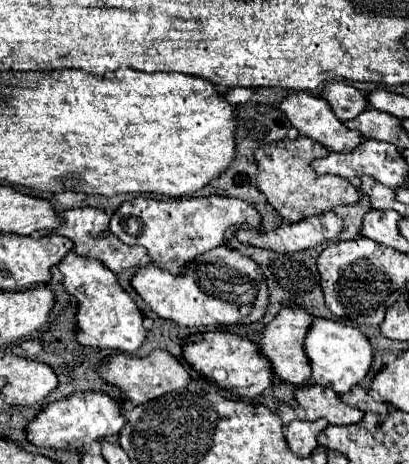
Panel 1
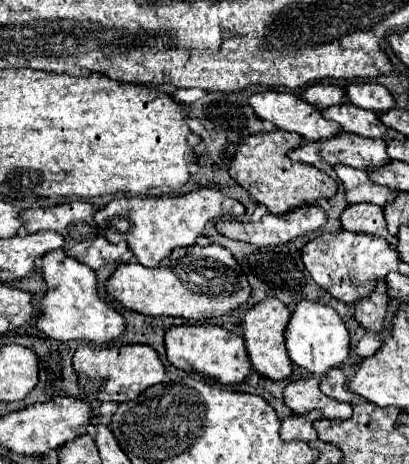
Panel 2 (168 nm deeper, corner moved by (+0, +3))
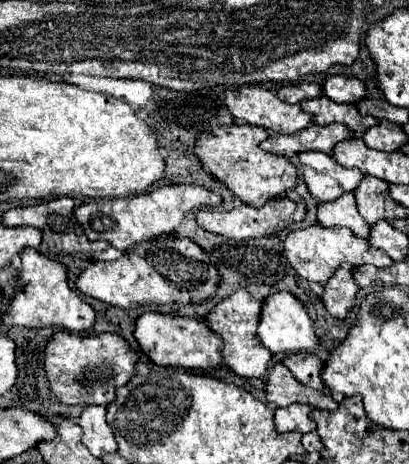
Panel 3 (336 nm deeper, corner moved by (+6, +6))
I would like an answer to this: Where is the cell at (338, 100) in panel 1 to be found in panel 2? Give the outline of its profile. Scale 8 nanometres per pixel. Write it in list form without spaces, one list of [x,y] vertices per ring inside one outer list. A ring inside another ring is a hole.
[[[315,84],[315,86],[309,86],[303,94],[301,94],[303,100],[307,100],[313,108],[329,108],[329,106],[335,106],[335,104],[343,104],[345,102],[345,92],[343,88],[335,86],[335,84]]]

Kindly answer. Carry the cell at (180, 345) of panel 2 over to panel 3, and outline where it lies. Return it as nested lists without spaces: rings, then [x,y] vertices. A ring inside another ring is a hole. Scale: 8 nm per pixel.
[[[143,313],[135,321],[135,337],[143,349],[143,353],[157,365],[163,367],[185,367],[195,371],[217,369],[223,361],[221,349],[223,339],[213,333],[203,321],[189,317],[173,317],[161,313]]]

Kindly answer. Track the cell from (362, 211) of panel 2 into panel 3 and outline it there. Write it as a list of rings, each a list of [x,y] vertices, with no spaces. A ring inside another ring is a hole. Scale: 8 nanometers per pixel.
[[[345,193],[333,203],[321,203],[317,209],[317,219],[323,227],[347,227],[363,239],[371,237],[369,235],[371,227],[359,215],[357,201],[355,201],[353,193]]]

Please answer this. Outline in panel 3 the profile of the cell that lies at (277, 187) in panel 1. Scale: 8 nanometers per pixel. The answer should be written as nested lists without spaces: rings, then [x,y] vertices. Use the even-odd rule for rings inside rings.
[[[231,125],[231,127],[217,127],[215,131],[203,133],[197,139],[195,155],[201,159],[203,169],[227,185],[243,203],[253,207],[263,207],[269,199],[285,195],[287,191],[295,189],[297,185],[297,167],[273,153],[265,153],[259,145],[269,137],[267,129],[253,127],[253,125]]]

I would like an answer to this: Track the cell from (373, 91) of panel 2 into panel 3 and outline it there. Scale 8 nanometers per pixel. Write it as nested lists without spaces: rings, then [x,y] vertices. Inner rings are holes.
[[[331,75],[323,83],[323,93],[331,97],[335,103],[359,103],[361,99],[365,99],[367,89],[365,83],[355,77]]]

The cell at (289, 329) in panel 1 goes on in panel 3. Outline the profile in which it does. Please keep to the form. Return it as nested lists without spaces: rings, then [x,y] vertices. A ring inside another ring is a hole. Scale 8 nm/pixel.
[[[245,289],[225,297],[207,317],[207,323],[213,331],[217,331],[223,339],[223,359],[225,363],[241,377],[263,377],[269,361],[271,361],[271,353],[269,349],[265,349],[265,345],[261,345],[259,337],[257,337],[257,327],[259,327],[259,319],[261,319],[261,311],[263,311],[263,301],[261,299],[253,299]]]

